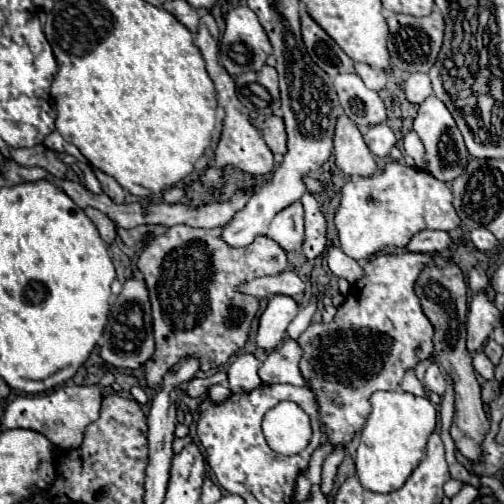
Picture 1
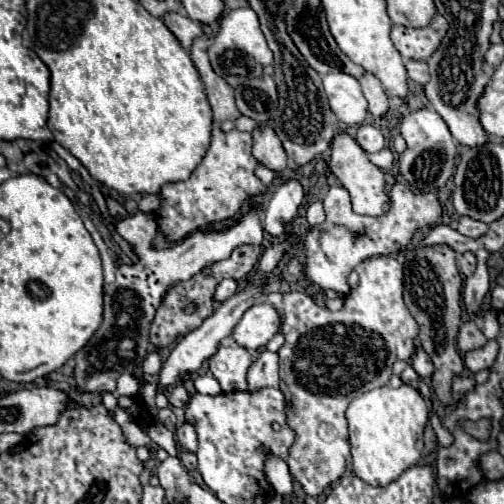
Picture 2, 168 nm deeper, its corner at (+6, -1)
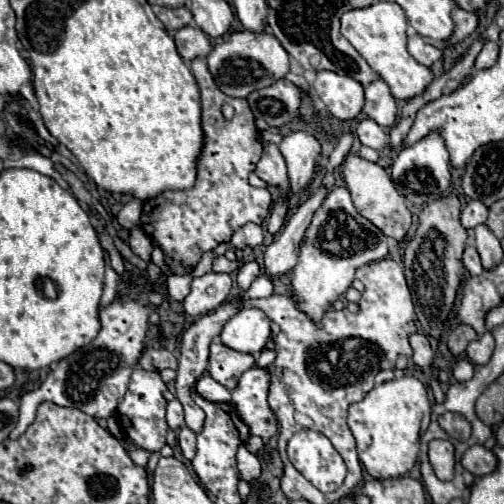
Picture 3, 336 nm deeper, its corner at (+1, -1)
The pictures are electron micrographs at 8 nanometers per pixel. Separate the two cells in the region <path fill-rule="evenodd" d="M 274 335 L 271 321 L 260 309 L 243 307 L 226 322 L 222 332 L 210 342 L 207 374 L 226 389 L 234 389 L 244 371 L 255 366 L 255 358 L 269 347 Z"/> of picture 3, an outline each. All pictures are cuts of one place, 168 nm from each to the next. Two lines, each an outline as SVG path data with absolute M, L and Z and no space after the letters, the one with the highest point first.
M245 306L226 322L218 338L234 351L257 357L264 348L269 347L272 335L274 327L265 313Z
M214 338L209 346L207 374L226 389L234 389L244 371L255 366L255 356L234 351Z

